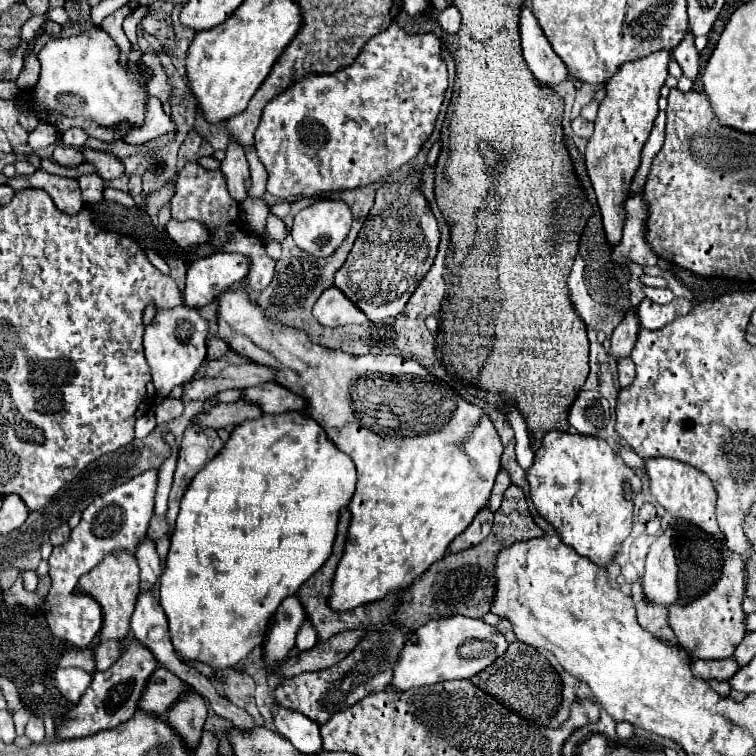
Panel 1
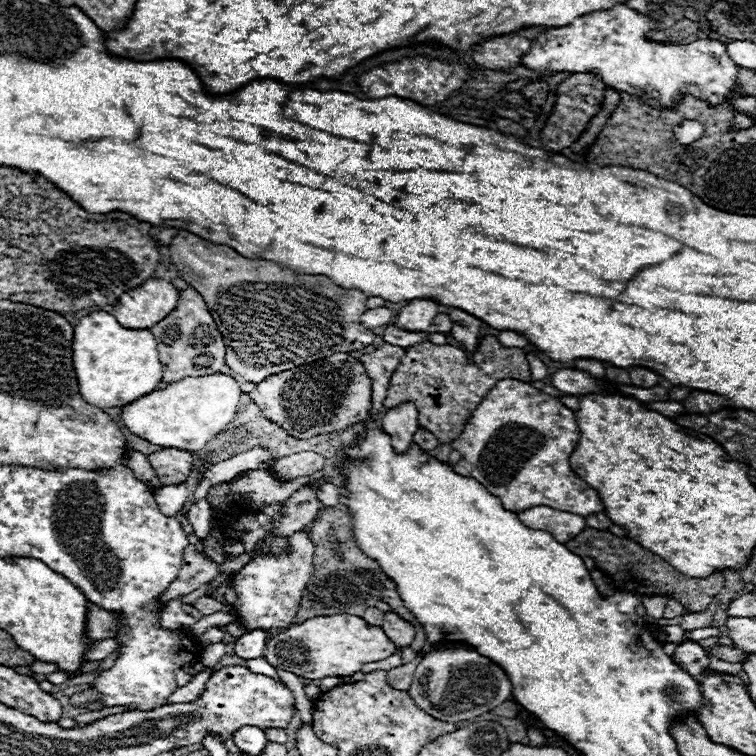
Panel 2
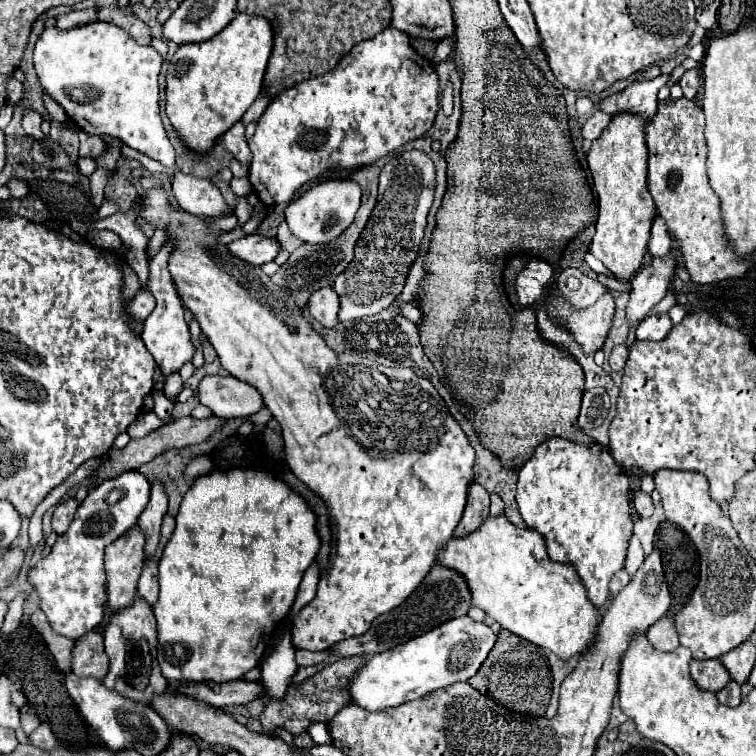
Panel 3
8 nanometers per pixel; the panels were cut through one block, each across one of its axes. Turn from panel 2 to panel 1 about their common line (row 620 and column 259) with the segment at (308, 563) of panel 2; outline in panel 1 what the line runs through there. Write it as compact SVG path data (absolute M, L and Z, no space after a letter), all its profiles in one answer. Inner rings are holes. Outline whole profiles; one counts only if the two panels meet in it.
M188 162L178 176L178 188L176 188L174 198L170 200L170 208L172 208L174 220L184 222L190 218L190 220L202 222L208 228L210 240L216 250L228 250L228 252L238 252L238 254L250 256L252 266L250 266L250 274L244 280L244 288L248 292L262 292L262 288L266 288L266 284L270 284L276 262L266 254L262 238L258 238L254 234L244 234L240 230L238 204L226 192L226 180L222 178L220 170L210 172L210 170L204 170L200 164Z

